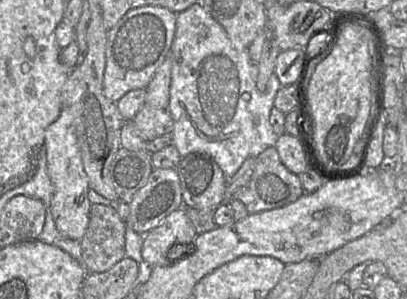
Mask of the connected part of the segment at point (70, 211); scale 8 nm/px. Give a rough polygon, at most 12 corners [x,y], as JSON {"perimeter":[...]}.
{"perimeter":[[69,108],[45,131],[57,230],[81,241],[89,182]]}

